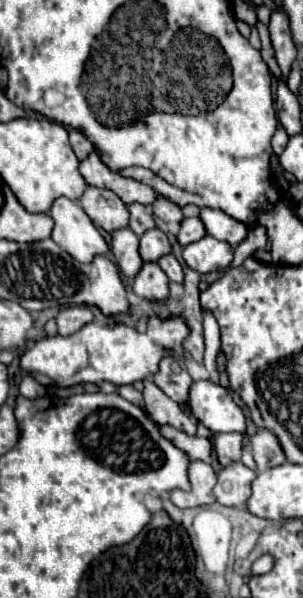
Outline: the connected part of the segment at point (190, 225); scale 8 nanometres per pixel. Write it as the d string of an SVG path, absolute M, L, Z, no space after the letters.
M183 219L181 221L181 229L177 233L177 241L181 247L193 243L193 241L199 241L201 237L205 235L205 227L201 223L201 219Z

